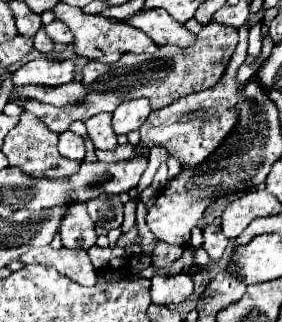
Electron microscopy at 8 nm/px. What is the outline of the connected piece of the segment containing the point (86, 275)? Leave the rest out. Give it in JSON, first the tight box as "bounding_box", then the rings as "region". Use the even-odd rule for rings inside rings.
{"bounding_box":[20,246,96,286],"region":[[[50,246],[28,250],[20,256],[22,264],[42,264],[56,268],[62,276],[68,276],[72,282],[82,286],[92,286],[96,282],[96,268],[92,266],[86,250],[54,250]]]}

